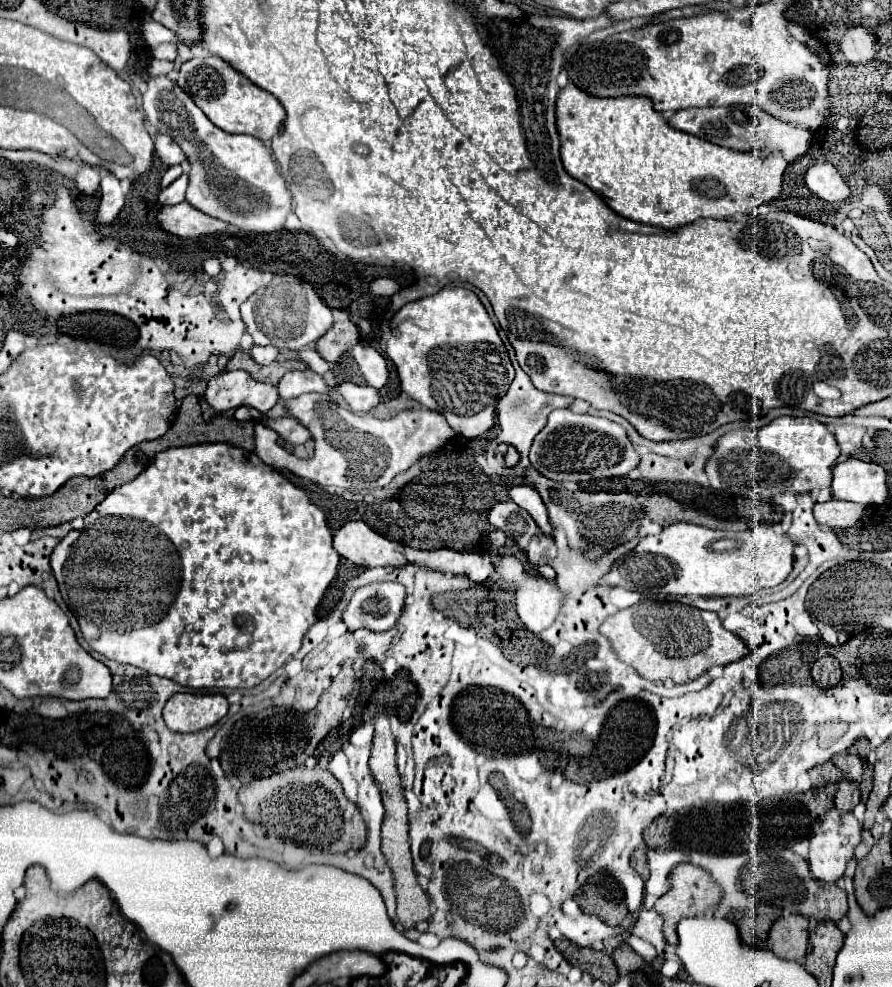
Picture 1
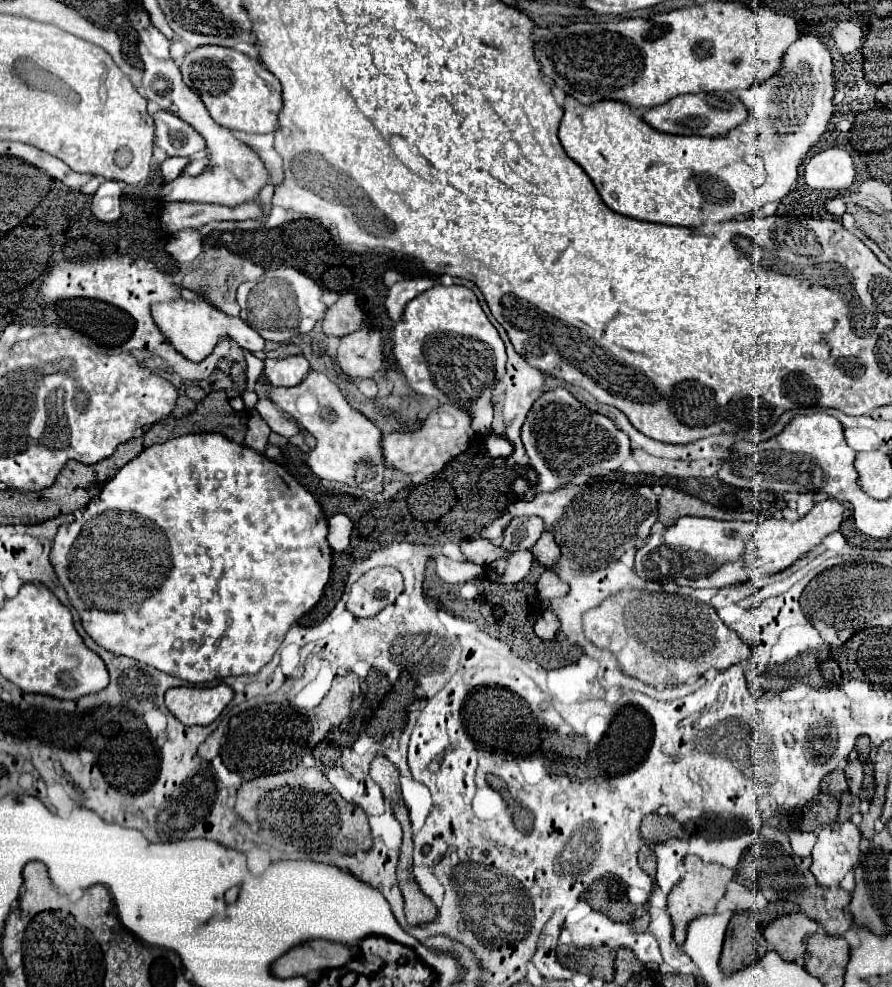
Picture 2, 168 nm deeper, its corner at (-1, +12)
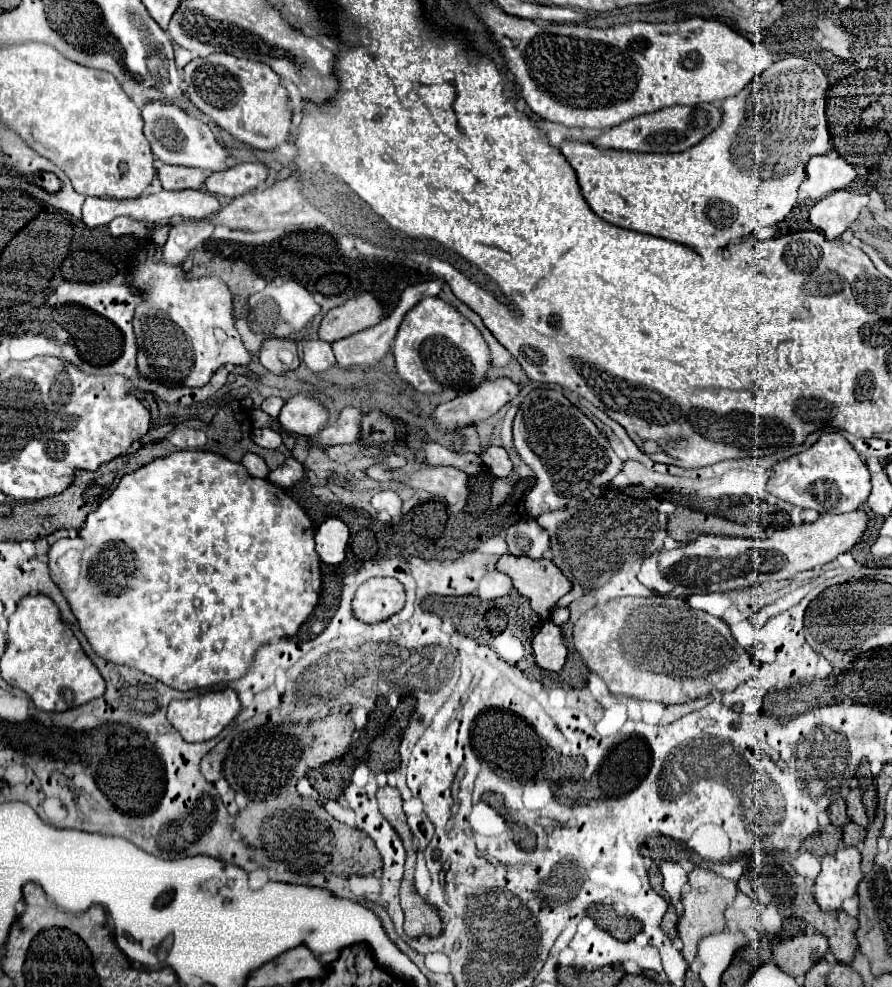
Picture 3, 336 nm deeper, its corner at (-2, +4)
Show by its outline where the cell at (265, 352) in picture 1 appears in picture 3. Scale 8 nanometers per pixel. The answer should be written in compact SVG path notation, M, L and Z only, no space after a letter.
M152 244L136 254L132 286L142 292L142 302L134 310L132 328L138 344L138 374L172 386L200 388L226 364L246 366L250 352L244 348L234 326L234 306L228 286L218 276L186 278L180 266L162 262L162 248Z

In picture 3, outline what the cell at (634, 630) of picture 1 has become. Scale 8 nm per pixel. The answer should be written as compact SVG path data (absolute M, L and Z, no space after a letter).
M614 598L590 608L574 622L574 648L614 696L660 704L684 704L712 690L732 692L758 670L756 660L736 644L720 618L694 608L652 612L642 606L642 598Z

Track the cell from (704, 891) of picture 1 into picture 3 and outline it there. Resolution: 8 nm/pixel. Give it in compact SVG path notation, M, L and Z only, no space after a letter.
M694 868L690 874L688 874L688 884L690 884L690 890L686 894L682 894L682 904L684 904L684 914L680 918L680 924L678 924L678 936L682 938L684 942L684 958L686 962L694 962L696 958L696 952L698 952L698 942L704 938L704 936L710 936L710 934L716 934L716 932L722 932L724 926L726 926L726 920L724 920L724 910L732 904L738 888L734 882L714 874L712 870L704 870L704 868Z

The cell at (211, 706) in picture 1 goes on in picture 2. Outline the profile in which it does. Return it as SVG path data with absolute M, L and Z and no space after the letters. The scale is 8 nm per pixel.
M227 684L219 686L179 686L165 692L169 712L185 726L211 724L231 702L233 690Z

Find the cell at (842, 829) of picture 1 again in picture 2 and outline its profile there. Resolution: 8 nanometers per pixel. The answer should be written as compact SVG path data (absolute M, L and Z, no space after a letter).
M831 822L817 830L811 872L821 886L839 886L843 876L859 860L859 828L847 822Z

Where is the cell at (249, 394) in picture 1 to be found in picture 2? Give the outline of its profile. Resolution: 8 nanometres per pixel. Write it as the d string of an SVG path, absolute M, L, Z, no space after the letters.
M313 370L297 386L271 386L267 378L261 378L259 384L263 386L273 404L277 404L287 416L295 418L305 430L309 430L315 436L317 448L307 452L307 464L315 472L315 476L363 488L359 486L359 482L355 482L357 478L363 478L363 474L365 478L371 478L373 474L377 476L377 468L383 468L385 472L387 464L383 464L383 446L381 446L383 432L371 418L355 410L345 400L341 390L337 388L335 382L329 380L329 376Z

